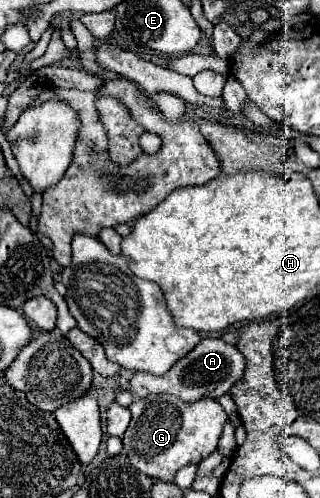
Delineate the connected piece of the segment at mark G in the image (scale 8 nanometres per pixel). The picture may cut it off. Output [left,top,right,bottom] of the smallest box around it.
[122,394,230,482]

